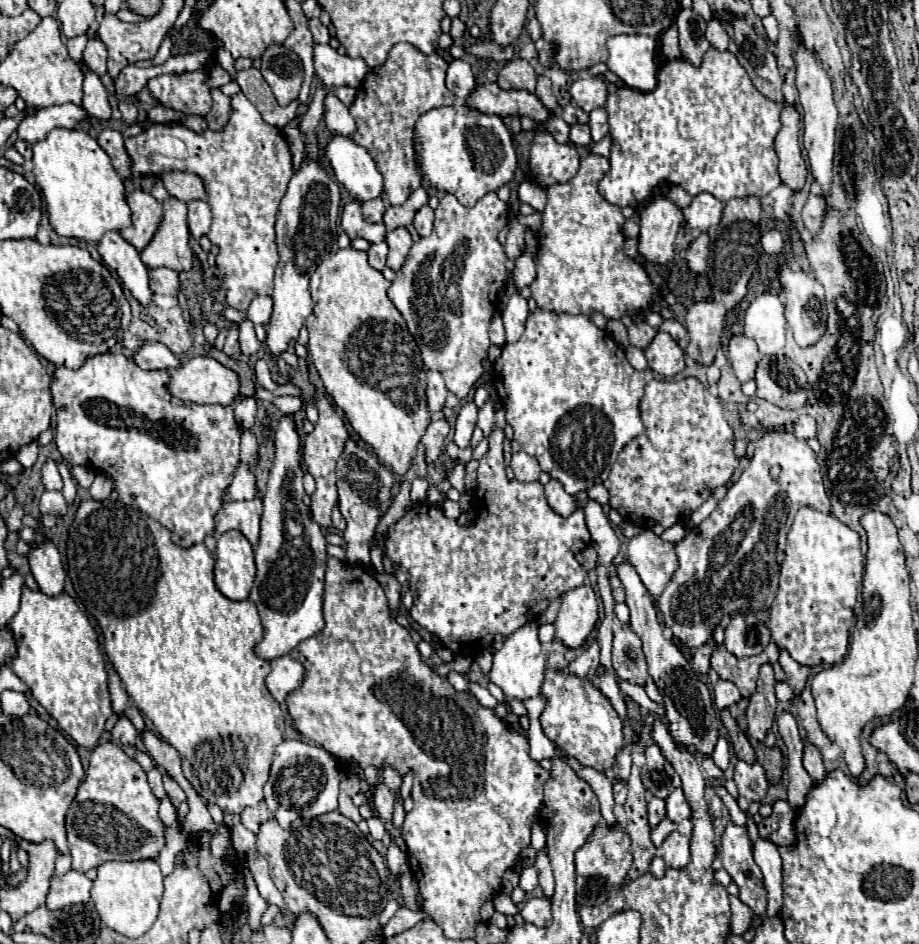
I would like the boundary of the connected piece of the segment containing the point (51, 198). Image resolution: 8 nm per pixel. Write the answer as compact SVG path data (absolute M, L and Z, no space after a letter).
M56 127L46 139L32 145L32 153L32 175L46 201L50 225L58 235L98 243L106 231L120 231L130 225L124 183L94 137L78 129Z

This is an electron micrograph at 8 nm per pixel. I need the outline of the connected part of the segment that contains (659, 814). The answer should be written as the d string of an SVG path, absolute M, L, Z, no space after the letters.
M652 799L650 803L648 803L648 823L650 823L650 827L654 829L654 827L658 827L658 823L662 821L666 817L666 805L664 805L664 801L662 799Z

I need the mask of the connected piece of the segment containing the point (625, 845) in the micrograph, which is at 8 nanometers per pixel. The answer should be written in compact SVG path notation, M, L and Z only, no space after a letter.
M622 823L616 825L598 825L594 833L586 841L586 845L576 853L576 903L578 905L602 905L610 899L624 883L628 871L632 867L632 839Z

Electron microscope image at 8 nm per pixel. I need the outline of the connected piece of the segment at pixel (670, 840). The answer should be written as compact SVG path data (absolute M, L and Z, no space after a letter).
M672 831L666 839L664 839L664 861L666 867L686 867L690 861L690 851L688 851L688 843L690 839L678 831Z

